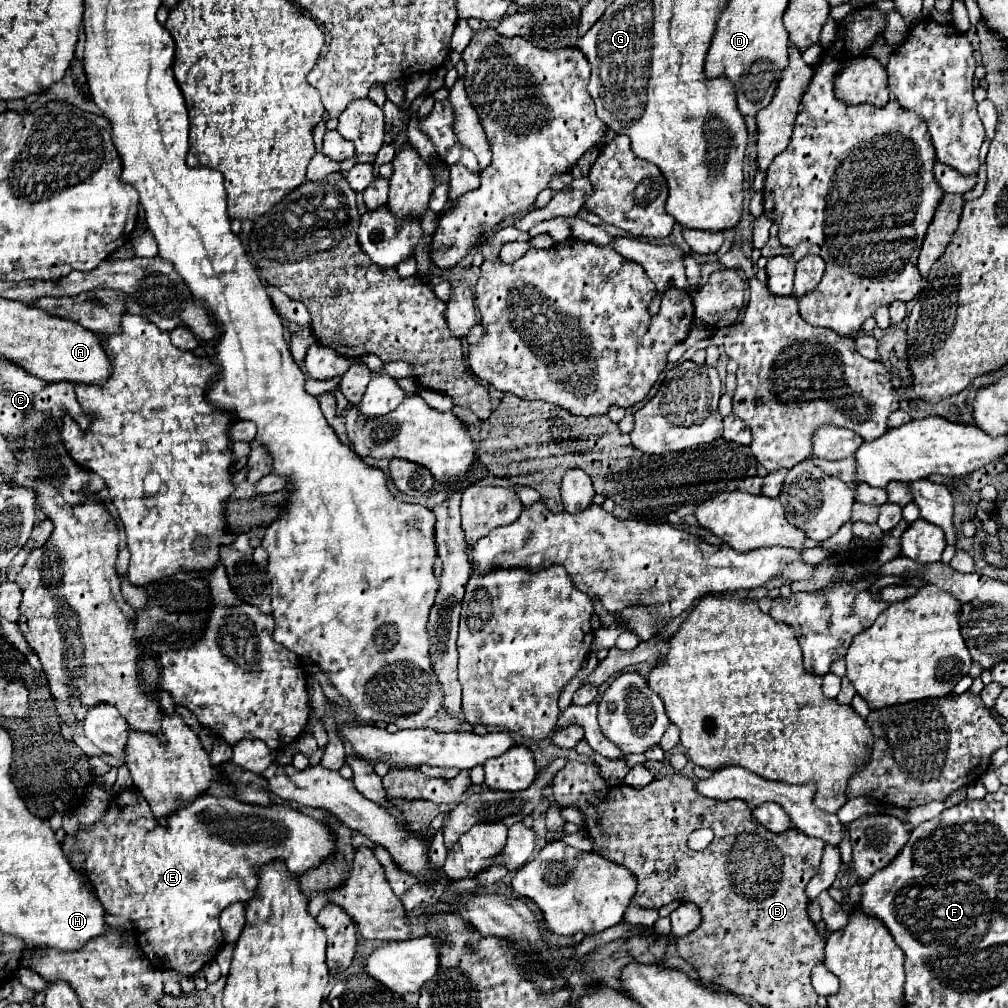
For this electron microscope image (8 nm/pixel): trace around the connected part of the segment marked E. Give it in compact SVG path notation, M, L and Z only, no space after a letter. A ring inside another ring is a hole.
M137 790L131 794L131 800L137 796L137 804L121 806L121 802L113 802L101 822L91 828L79 828L77 838L67 836L63 850L87 852L85 876L93 884L105 912L125 916L137 926L137 942L159 970L195 974L215 958L215 952L223 944L219 914L233 902L247 904L257 896L257 868L279 860L285 862L287 870L299 880L305 872L317 868L335 852L335 834L323 820L315 820L285 804L255 806L233 798L205 794L179 808L171 818L157 820L153 812L149 812L149 804L143 796Z

